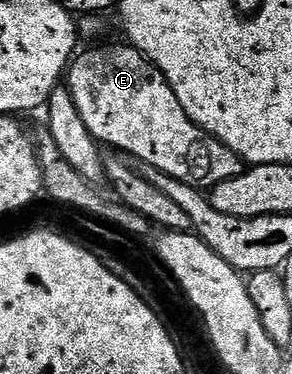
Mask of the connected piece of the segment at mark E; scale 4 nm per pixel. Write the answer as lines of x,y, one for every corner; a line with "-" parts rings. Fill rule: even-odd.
122,44
80,52
65,77
73,103
95,140
132,153
136,162
157,167
157,171
165,171
165,175
204,191
244,173
243,158
196,127
185,115
177,95
173,95
173,87
169,87
158,67
134,45

